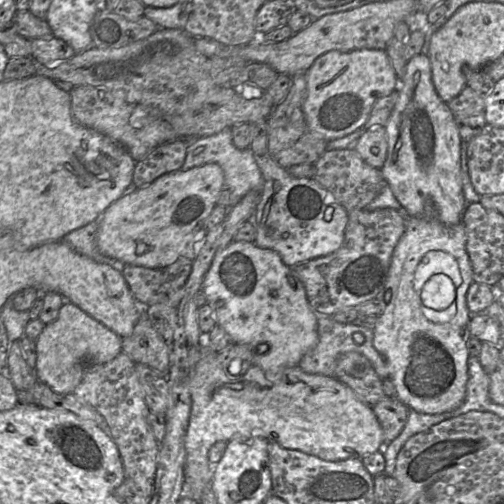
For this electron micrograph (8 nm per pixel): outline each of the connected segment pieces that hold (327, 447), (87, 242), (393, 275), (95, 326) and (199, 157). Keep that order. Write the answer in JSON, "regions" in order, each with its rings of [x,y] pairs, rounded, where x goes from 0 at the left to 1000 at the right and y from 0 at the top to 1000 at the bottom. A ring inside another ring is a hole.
{"regions":[[[[405,690],[377,758],[381,792],[375,841],[367,863],[369,917],[365,984],[397,998],[411,962],[421,964],[423,923],[413,911],[417,889],[435,875],[460,869],[496,873],[504,867],[544,875],[573,893],[591,893],[645,915],[671,917],[696,909],[720,911],[764,885],[760,853],[738,808],[718,798],[702,776],[663,748],[611,742],[591,726],[567,728],[552,754],[536,754],[512,726],[492,728],[472,746],[452,738],[431,710],[431,696]]],[[[198,431],[165,450],[141,458],[121,476],[141,488],[151,500],[242,538],[252,524],[204,506],[192,490],[196,437]]],[[[857,429],[808,431],[804,460],[784,490],[778,508],[760,577],[760,595],[766,607],[760,621],[748,629],[748,641],[740,653],[740,685],[760,706],[770,724],[772,750],[778,754],[786,772],[784,790],[804,802],[812,812],[837,821],[877,821],[903,813],[923,792],[925,764],[929,756],[929,675],[935,667],[931,639],[938,627],[929,615],[925,587],[937,560],[938,538],[931,506],[925,496],[925,462],[921,444],[915,440],[903,448],[887,448]]],[[[129,599],[113,631],[89,645],[71,673],[69,744],[117,782],[147,778],[173,722],[202,722],[242,698],[242,671],[141,599]]],[[[446,254],[438,262],[419,270],[405,270],[397,274],[355,274],[355,276],[373,278],[369,313],[363,323],[363,329],[359,331],[359,337],[371,339],[385,331],[393,331],[411,323],[429,323],[442,335],[446,351],[446,371],[452,373],[452,377],[456,379],[456,407],[450,413],[458,413],[464,407],[468,407],[494,379],[520,377],[524,355],[512,327],[512,317],[496,294],[478,298],[472,296],[462,286],[458,254]]]]}

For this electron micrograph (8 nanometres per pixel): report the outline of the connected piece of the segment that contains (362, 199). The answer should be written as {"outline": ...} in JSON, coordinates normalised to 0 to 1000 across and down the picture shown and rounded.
{"outline":[[[700,294],[647,298],[645,304],[621,325],[621,355],[643,375],[655,381],[667,399],[692,423],[724,415],[766,369],[766,359],[754,335],[730,327]]]}

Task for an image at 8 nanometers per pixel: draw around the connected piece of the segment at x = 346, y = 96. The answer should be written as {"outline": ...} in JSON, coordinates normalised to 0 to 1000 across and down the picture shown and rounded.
{"outline":[[[661,99],[631,113],[607,141],[601,224],[613,256],[645,280],[685,272],[720,252],[746,200],[790,173],[790,159],[764,99]]]}

